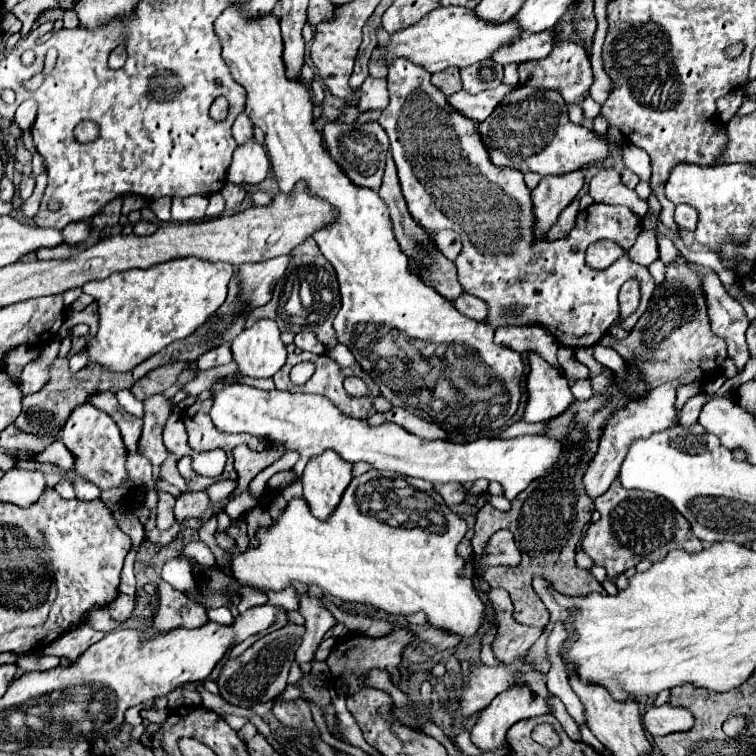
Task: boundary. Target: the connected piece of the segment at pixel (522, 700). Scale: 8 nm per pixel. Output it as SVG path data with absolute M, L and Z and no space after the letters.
M521 685L521 687L513 687L509 691L503 691L499 693L491 705L479 715L477 723L473 725L471 729L471 741L475 747L479 747L483 753L487 751L495 751L495 749L501 749L505 747L505 735L509 731L509 727L525 717L537 717L537 715L545 715L545 713L551 713L551 707L547 705L547 701L539 699L531 689L529 685Z

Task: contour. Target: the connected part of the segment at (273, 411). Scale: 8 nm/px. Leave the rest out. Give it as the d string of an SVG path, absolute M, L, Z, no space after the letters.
M223 385L211 387L213 393L213 423L225 433L249 433L257 437L267 437L281 443L287 451L297 451L301 457L293 471L301 477L305 465L311 457L323 451L335 451L343 461L357 463L365 461L375 469L393 471L407 477L419 477L429 483L449 483L457 481L461 485L473 483L477 479L497 481L505 489L505 497L513 501L529 483L551 473L555 467L565 465L569 469L579 469L583 459L583 449L565 449L563 443L547 435L519 435L513 439L477 439L465 445L449 441L427 441L421 439L397 423L369 425L367 421L353 419L341 413L323 395L311 393L289 393L289 391L263 391L251 385Z

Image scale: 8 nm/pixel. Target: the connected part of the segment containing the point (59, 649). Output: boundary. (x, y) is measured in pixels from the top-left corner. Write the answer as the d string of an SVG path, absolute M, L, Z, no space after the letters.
M83 623L83 625L73 627L59 639L55 639L51 645L47 645L43 649L43 655L57 655L57 657L65 657L71 663L75 663L79 655L83 655L83 651L87 651L93 643L103 639L103 635L105 633L91 629L89 623Z

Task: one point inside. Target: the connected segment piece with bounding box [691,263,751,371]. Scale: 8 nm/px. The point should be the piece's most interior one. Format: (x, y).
(728, 319)

